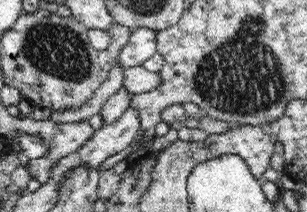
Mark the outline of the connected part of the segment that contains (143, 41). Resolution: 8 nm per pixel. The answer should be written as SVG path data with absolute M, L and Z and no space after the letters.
M147 27L133 29L127 46L121 50L116 64L122 64L124 68L142 66L153 54L158 53L158 31Z

